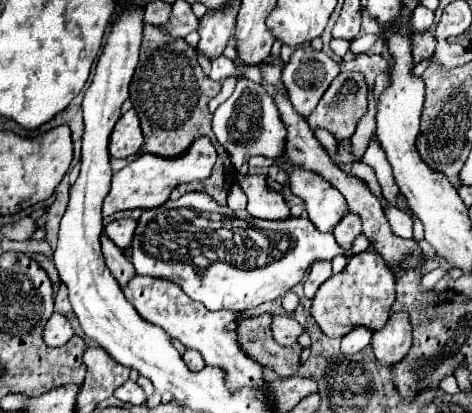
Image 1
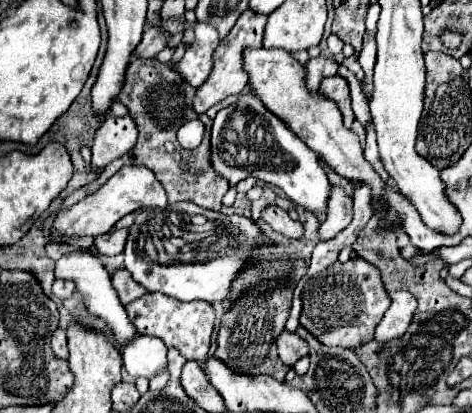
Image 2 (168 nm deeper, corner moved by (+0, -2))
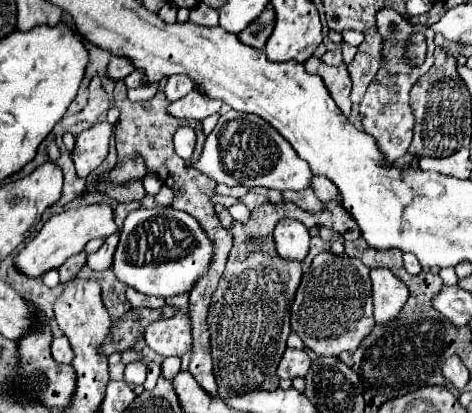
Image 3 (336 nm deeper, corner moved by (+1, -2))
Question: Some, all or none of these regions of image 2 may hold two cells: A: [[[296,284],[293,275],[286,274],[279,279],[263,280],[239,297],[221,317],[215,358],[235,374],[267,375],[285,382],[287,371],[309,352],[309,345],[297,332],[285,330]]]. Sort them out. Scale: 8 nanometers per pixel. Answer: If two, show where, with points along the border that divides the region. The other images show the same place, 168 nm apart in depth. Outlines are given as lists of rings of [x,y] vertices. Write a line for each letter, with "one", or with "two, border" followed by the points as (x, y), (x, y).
A: two, border (284, 330), (278, 335), (275, 343), (278, 358), (289, 368)

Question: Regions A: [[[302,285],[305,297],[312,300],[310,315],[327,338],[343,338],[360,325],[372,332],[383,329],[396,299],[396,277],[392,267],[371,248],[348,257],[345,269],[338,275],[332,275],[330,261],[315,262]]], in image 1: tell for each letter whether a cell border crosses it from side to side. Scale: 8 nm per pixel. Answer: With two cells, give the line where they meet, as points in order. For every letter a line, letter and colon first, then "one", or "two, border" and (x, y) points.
A: two, border (332, 276), (329, 276), (318, 287), (312, 300)

